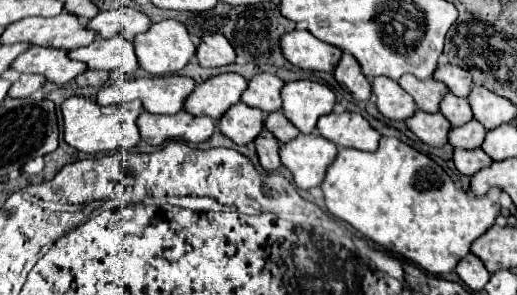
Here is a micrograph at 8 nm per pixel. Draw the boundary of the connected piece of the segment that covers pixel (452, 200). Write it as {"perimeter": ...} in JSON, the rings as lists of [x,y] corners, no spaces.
{"perimeter":[[[381,138],[375,152],[339,148],[321,190],[333,216],[429,274],[451,272],[467,256],[471,242],[491,228],[501,210],[499,188],[491,188],[479,198],[463,192],[439,164],[397,138]]]}

